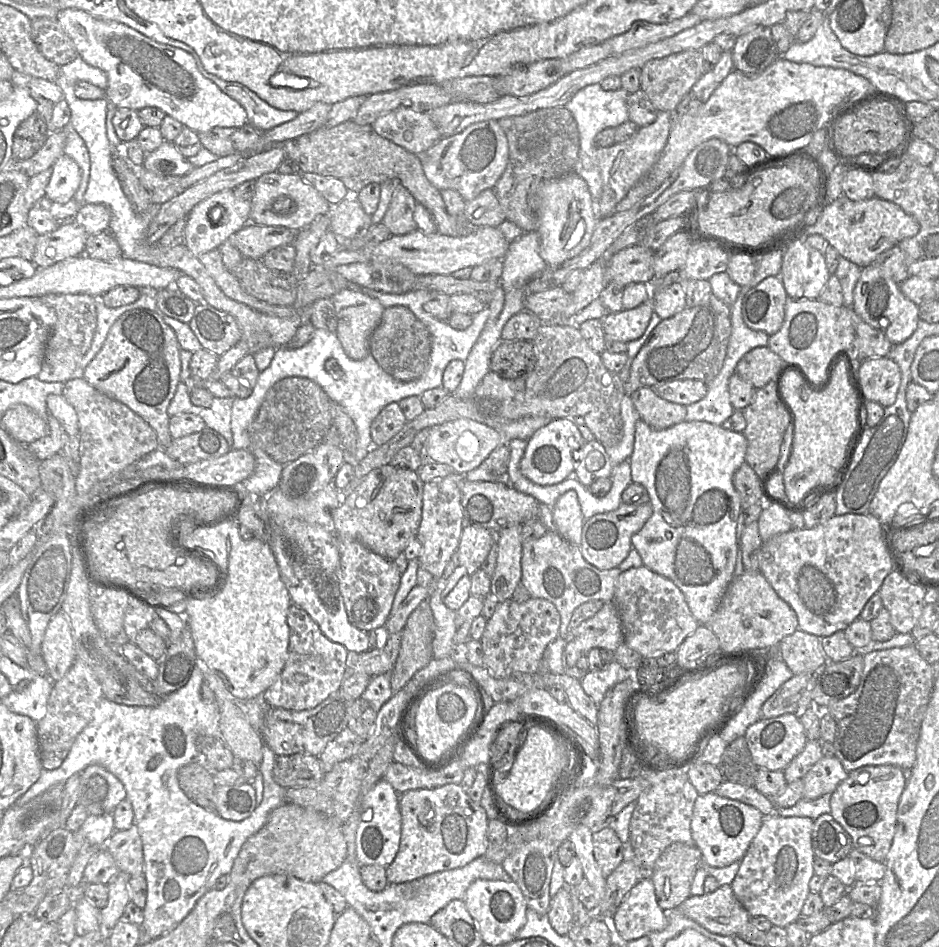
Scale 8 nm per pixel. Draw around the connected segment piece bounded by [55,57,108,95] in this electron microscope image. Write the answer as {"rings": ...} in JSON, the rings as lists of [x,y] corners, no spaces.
{"rings":[[[81,57],[75,58],[72,62],[60,66],[59,75],[55,81],[64,83],[70,89],[71,95],[74,86],[78,81],[86,81],[106,91],[108,79],[106,73],[86,63]]]}

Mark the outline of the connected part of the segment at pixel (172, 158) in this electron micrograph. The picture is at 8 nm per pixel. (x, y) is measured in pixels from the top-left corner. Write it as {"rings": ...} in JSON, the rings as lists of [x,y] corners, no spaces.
{"rings":[[[164,141],[157,149],[147,153],[142,166],[163,177],[182,176],[195,168],[173,142],[168,141]]]}

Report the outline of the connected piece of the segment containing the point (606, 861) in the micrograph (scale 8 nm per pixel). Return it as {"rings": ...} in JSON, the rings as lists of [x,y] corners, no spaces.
{"rings":[[[608,826],[593,832],[592,843],[594,858],[607,878],[624,860],[623,843]]]}

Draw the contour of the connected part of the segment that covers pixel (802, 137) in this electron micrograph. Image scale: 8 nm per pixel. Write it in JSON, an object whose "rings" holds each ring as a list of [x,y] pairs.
{"rings":[[[782,56],[757,76],[748,76],[734,69],[714,90],[708,100],[699,106],[696,115],[672,113],[670,134],[662,153],[650,171],[616,205],[615,213],[629,210],[654,192],[683,163],[695,147],[711,138],[724,141],[732,149],[743,142],[753,142],[762,147],[768,155],[798,150],[809,144],[816,131],[830,125],[830,119],[840,108],[873,88],[875,87],[866,78],[849,70],[796,63],[786,60]]]}

